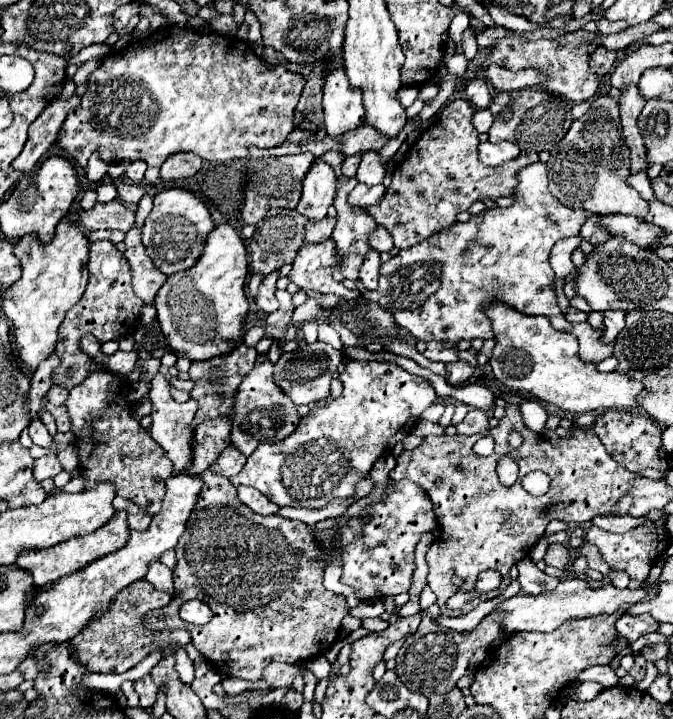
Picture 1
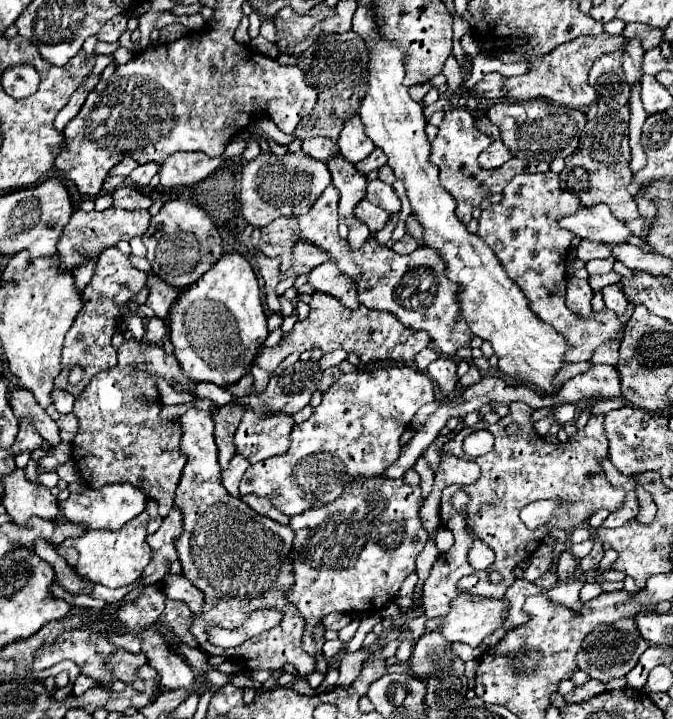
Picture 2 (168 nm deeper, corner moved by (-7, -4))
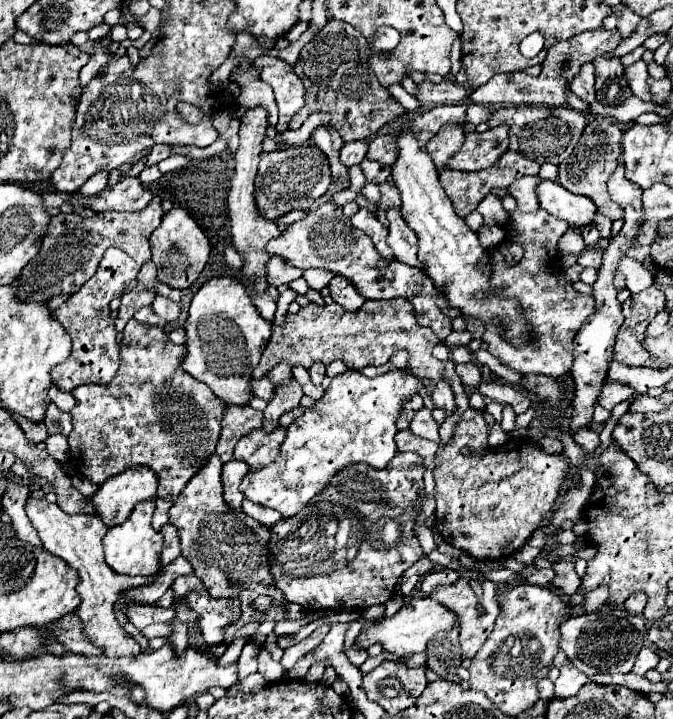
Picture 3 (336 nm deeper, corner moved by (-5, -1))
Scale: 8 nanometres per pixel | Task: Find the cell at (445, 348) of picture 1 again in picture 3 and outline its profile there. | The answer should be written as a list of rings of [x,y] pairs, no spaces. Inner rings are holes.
[[[439,380],[433,388],[431,394],[433,402],[437,408],[447,410],[447,414],[451,414],[455,410],[455,400],[453,400],[453,390],[451,390],[451,382],[449,380]]]

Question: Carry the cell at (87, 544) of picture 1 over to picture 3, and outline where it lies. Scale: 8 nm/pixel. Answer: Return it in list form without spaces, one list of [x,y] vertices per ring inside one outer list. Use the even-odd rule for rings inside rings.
[[[141,502],[135,506],[131,516],[117,528],[109,528],[103,546],[105,546],[105,562],[107,566],[125,576],[153,576],[159,570],[159,556],[163,548],[163,538],[157,530],[151,526],[153,516],[153,502]]]

